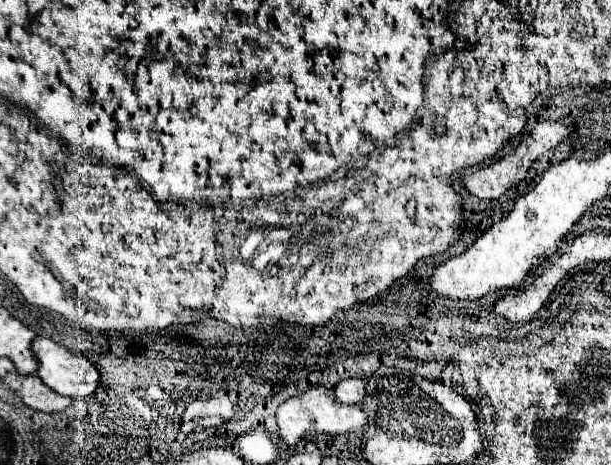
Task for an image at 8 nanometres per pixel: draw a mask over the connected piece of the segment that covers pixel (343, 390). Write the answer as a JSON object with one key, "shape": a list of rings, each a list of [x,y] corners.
{"shape":[[[350,382],[350,384],[336,384],[336,396],[344,404],[358,404],[364,400],[364,382]]]}

